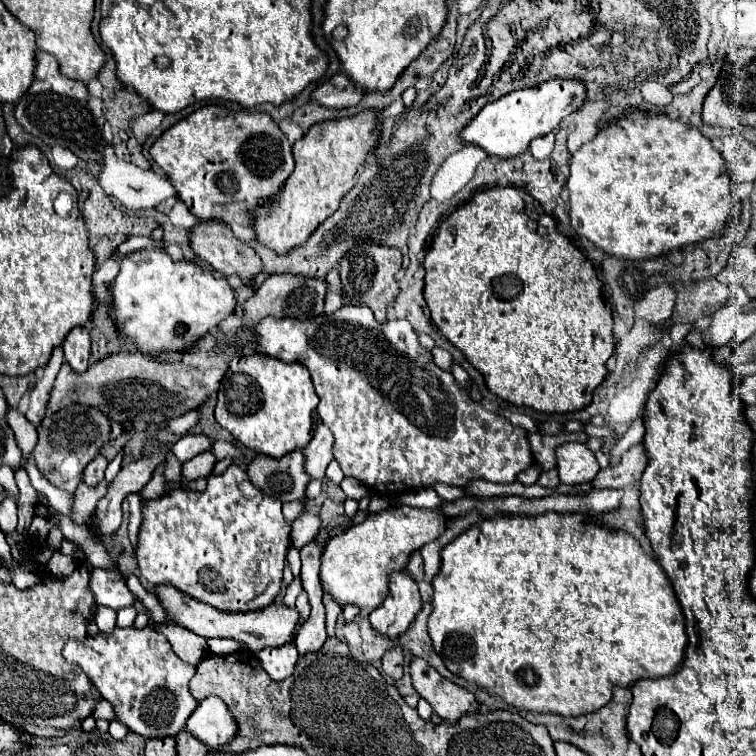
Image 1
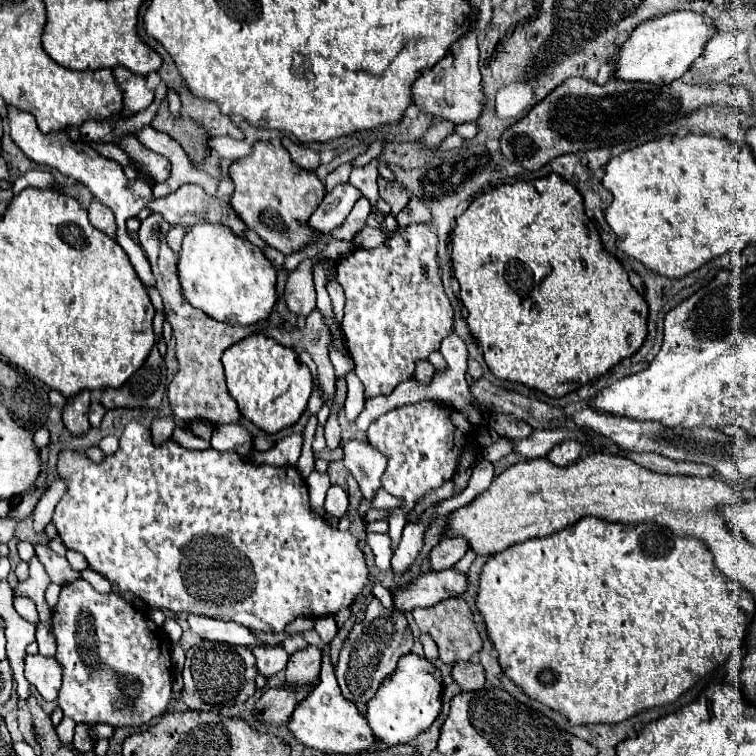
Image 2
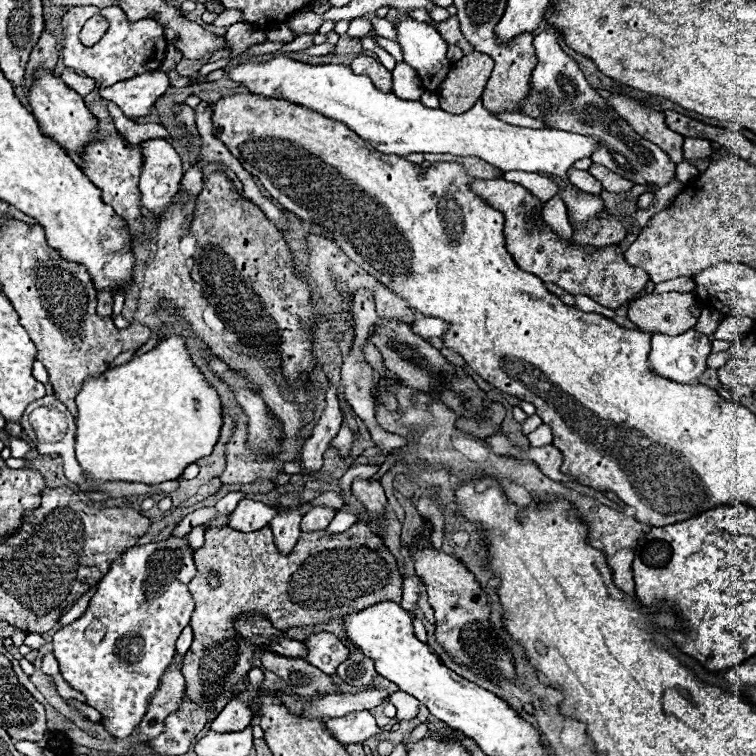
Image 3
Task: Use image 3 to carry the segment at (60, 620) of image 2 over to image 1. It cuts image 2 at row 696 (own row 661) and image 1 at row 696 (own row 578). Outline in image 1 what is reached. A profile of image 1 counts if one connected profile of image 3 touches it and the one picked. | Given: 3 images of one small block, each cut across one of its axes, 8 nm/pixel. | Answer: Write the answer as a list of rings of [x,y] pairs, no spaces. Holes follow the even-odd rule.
[[[152,626],[138,630],[114,628],[112,634],[98,632],[84,640],[68,640],[62,648],[66,662],[76,664],[94,682],[94,688],[116,710],[116,720],[142,738],[176,736],[186,728],[186,720],[198,702],[188,692],[194,666],[180,660],[170,642]]]

